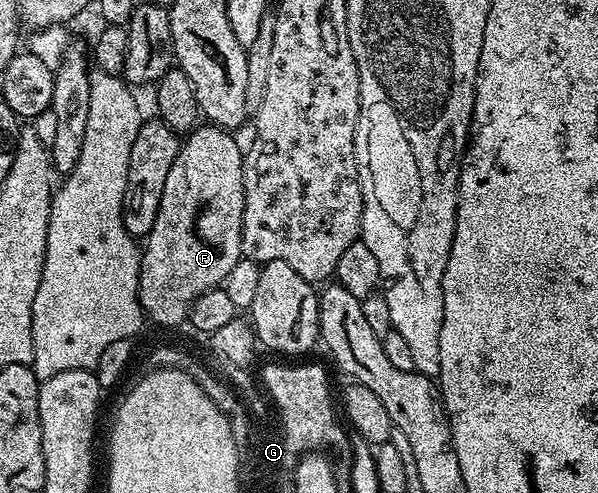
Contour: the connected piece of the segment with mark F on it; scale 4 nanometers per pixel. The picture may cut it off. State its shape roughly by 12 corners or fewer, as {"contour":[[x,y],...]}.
{"contour":[[201,124],[166,175],[140,308],[185,324],[242,259],[244,153]]}

